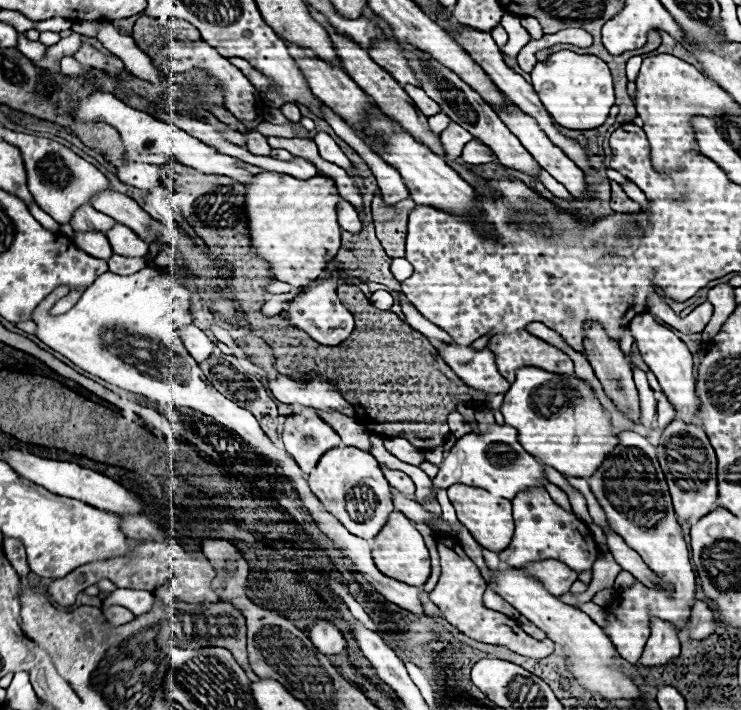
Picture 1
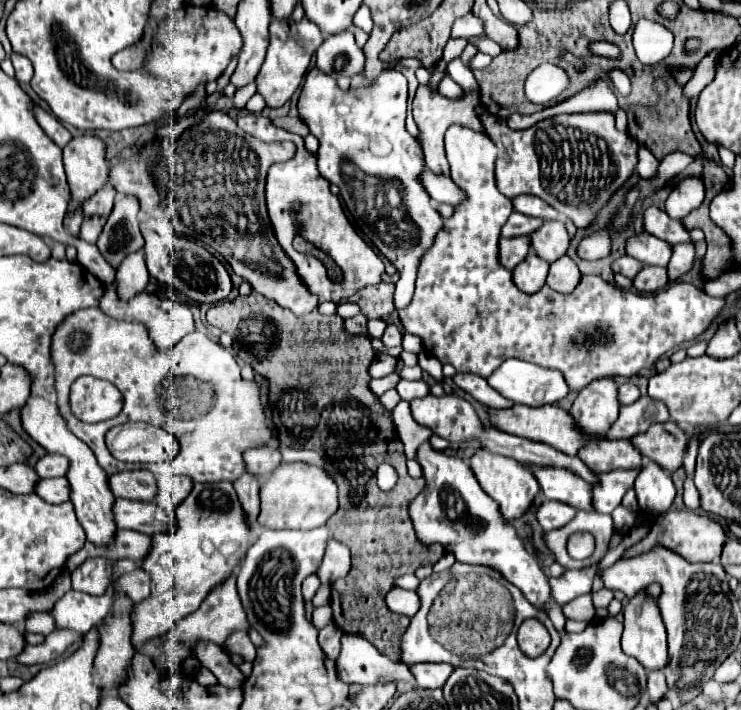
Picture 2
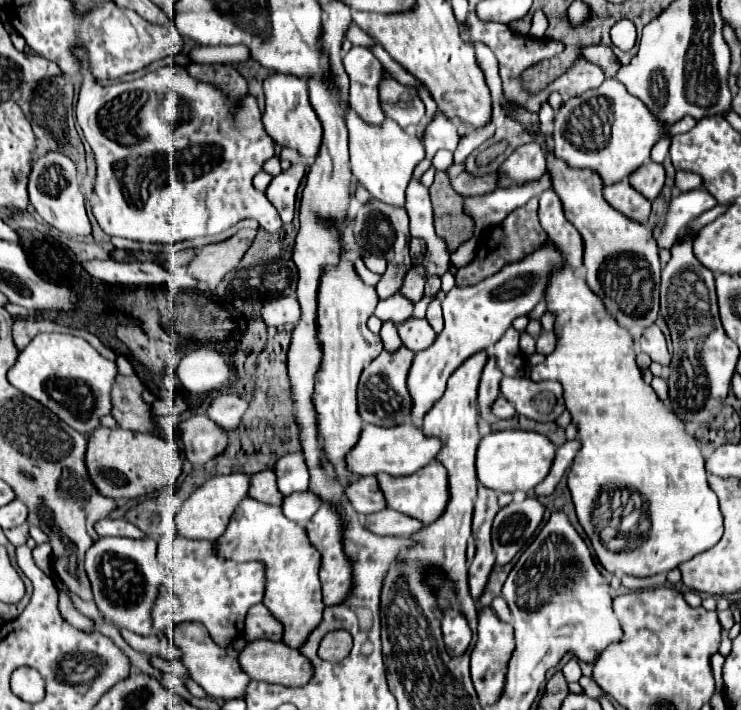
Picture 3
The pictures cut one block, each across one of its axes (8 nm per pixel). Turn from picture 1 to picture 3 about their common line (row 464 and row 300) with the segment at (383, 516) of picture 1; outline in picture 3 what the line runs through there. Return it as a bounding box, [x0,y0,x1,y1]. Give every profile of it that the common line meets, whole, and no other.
[314,218,382,488]

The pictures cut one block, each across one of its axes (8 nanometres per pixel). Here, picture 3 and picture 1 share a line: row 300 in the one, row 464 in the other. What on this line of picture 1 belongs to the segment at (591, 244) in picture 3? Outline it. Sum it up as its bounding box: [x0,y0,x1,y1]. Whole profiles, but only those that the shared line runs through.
[590,432,696,664]

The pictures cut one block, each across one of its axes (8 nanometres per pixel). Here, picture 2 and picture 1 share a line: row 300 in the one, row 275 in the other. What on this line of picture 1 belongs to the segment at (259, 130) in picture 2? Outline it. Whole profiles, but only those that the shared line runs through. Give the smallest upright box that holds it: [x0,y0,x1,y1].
[281,260,354,346]

